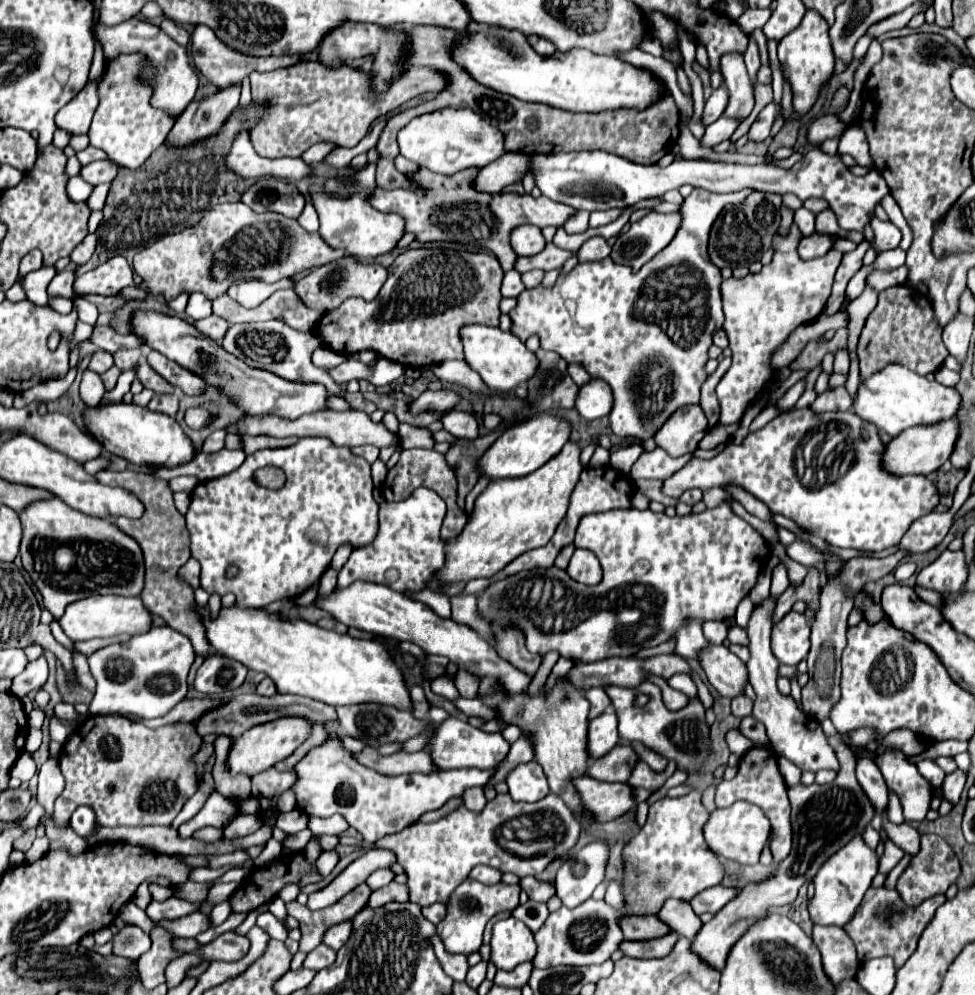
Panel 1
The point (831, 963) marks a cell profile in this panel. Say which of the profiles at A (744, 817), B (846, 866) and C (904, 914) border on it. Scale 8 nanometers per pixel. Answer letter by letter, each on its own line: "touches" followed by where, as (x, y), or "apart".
A: apart
B: touches (827, 925)
C: touches (853, 943)

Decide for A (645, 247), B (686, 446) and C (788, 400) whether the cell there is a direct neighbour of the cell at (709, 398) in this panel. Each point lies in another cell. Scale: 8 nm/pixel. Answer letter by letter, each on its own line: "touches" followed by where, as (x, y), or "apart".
A: apart
B: touches (705, 415)
C: apart

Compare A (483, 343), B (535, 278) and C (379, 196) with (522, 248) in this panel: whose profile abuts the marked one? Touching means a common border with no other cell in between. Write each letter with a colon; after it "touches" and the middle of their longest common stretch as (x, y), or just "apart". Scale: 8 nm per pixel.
A: apart
B: apart
C: touches (517, 226)

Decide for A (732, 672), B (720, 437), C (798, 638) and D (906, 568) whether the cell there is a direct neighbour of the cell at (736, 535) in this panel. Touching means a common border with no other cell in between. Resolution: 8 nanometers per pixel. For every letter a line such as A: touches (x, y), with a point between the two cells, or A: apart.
A: touches (700, 649)
B: apart
C: apart
D: apart

